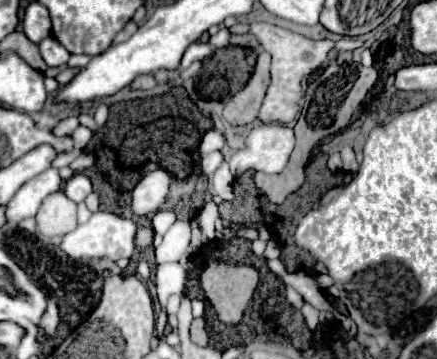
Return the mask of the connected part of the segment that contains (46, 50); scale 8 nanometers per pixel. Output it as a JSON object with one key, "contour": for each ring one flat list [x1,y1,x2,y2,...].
{"contour":[[53,37,43,39,39,43,39,51,41,51,41,57,45,59,45,63,49,67,65,65,69,59,69,51,65,51,65,47,61,47,61,43,57,43,57,39,53,39]]}

